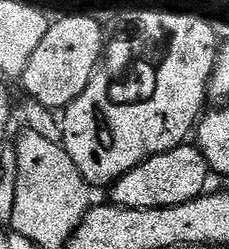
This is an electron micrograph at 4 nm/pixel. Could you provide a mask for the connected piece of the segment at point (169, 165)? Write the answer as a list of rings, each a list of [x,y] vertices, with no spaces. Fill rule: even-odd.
[[[185,142],[178,148],[172,148],[157,156],[151,156],[134,170],[130,170],[121,180],[111,185],[111,203],[117,208],[169,208],[190,202],[194,198],[205,195],[210,177],[210,169],[206,158],[199,147]]]

